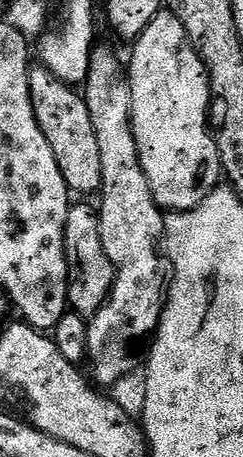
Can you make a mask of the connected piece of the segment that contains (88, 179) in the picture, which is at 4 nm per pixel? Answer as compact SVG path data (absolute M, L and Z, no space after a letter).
M42 64L29 69L28 83L38 128L42 128L42 136L46 136L50 148L54 148L54 160L58 160L58 168L62 168L69 191L73 195L95 195L102 184L102 160L98 153L98 139L94 136L94 124L90 120L90 108L86 108L83 93L65 85Z

